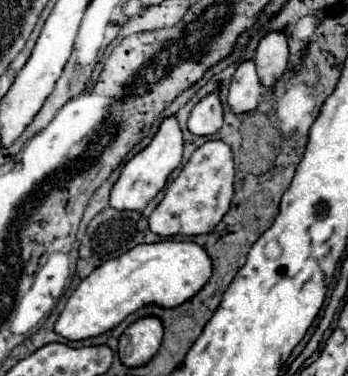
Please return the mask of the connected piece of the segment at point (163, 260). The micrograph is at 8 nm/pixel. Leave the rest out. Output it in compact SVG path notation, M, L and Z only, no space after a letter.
M160 241L152 245L136 245L132 251L102 263L92 271L66 301L54 331L70 341L98 337L118 327L128 315L146 307L158 305L164 309L178 307L198 295L210 281L212 259L204 247L194 241Z

